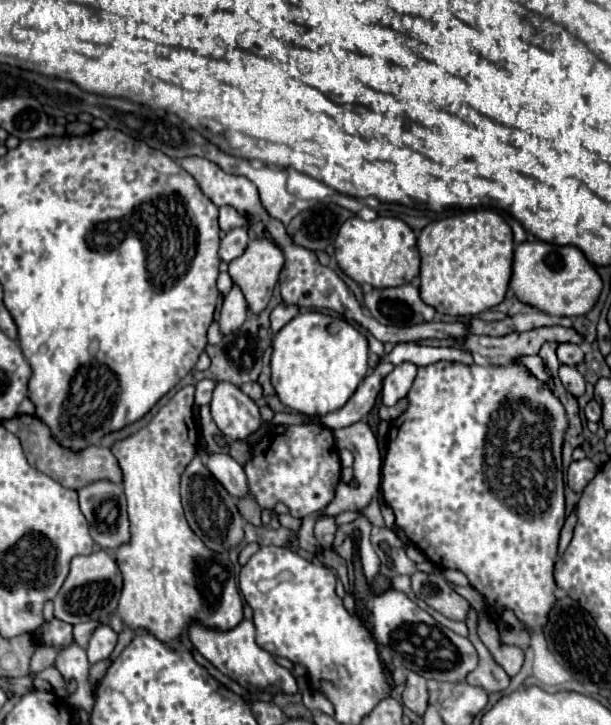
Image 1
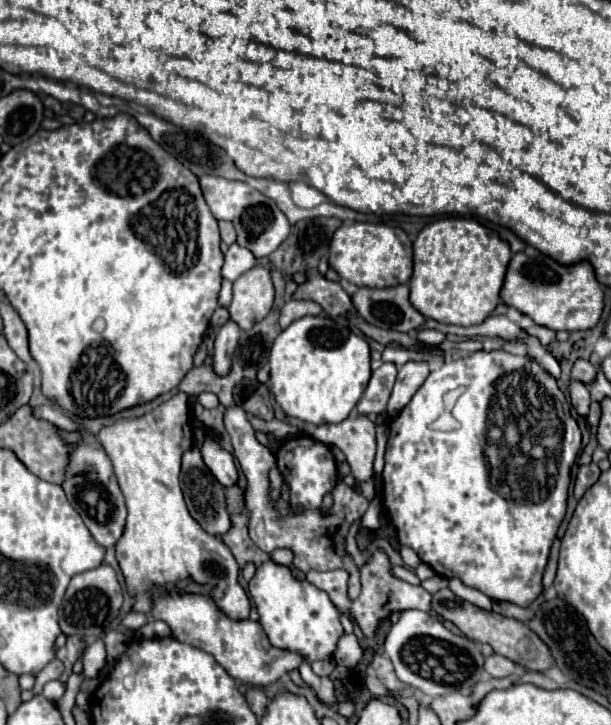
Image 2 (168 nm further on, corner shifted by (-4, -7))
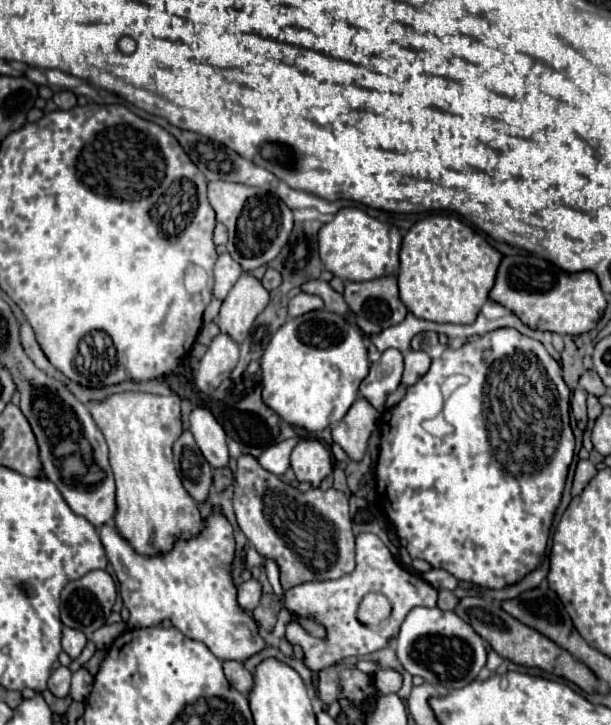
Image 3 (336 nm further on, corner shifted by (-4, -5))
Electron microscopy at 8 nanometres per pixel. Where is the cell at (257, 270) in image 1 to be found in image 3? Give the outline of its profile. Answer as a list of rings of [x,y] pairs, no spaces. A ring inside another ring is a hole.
[[[243,273],[223,299],[217,325],[223,333],[229,333],[237,343],[241,343],[267,303],[269,291],[261,285],[261,281],[251,273]]]

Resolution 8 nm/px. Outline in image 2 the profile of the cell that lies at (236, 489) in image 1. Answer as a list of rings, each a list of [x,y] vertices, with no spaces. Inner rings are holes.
[[[205,437],[201,455],[203,455],[205,465],[211,469],[211,473],[223,487],[237,483],[237,469],[235,469],[233,455],[225,451],[213,437]]]

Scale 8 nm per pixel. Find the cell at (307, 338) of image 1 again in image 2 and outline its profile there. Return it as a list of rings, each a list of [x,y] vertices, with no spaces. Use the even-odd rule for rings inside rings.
[[[303,317],[291,323],[287,329],[283,329],[271,347],[269,367],[271,393],[279,407],[285,411],[285,415],[313,425],[341,423],[343,419],[347,419],[349,413],[355,409],[357,401],[361,399],[371,377],[369,345],[366,338],[351,333],[343,323],[331,317]]]

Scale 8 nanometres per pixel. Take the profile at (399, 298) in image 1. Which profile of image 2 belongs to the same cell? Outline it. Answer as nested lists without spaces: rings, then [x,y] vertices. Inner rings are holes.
[[[409,285],[385,287],[385,289],[369,289],[361,287],[351,297],[355,311],[369,323],[393,329],[399,333],[413,333],[425,317],[409,303]]]

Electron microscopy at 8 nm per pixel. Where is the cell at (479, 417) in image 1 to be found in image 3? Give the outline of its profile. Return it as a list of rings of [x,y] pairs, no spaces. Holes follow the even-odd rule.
[[[497,329],[491,331],[487,335],[477,337],[475,341],[465,343],[461,349],[453,351],[453,349],[445,349],[441,353],[441,357],[433,359],[431,369],[415,383],[407,389],[405,397],[391,409],[387,409],[381,417],[381,451],[379,451],[379,461],[377,461],[377,493],[385,495],[385,503],[387,503],[387,515],[395,525],[395,531],[399,537],[407,539],[407,551],[413,559],[423,559],[427,561],[433,569],[445,569],[449,571],[455,579],[459,581],[471,581],[483,589],[505,589],[509,585],[519,583],[527,573],[531,573],[533,569],[537,569],[537,565],[541,563],[545,549],[547,549],[547,539],[549,539],[549,531],[551,531],[551,523],[555,517],[555,511],[561,503],[561,495],[563,495],[563,487],[565,487],[565,479],[567,479],[567,471],[569,465],[573,461],[575,455],[575,435],[571,431],[569,425],[569,387],[565,385],[563,377],[561,377],[561,367],[559,363],[545,351],[543,343],[521,335],[515,329]],[[449,375],[467,375],[471,381],[471,387],[475,387],[475,395],[479,395],[479,399],[475,401],[475,409],[473,409],[473,421],[471,423],[453,423],[455,431],[451,435],[445,437],[433,437],[431,433],[427,433],[421,423],[427,419],[433,419],[435,415],[439,415],[443,411],[443,403],[441,409],[435,411],[427,411],[423,409],[423,403],[437,403],[439,401],[439,387],[441,383],[449,377]]]

